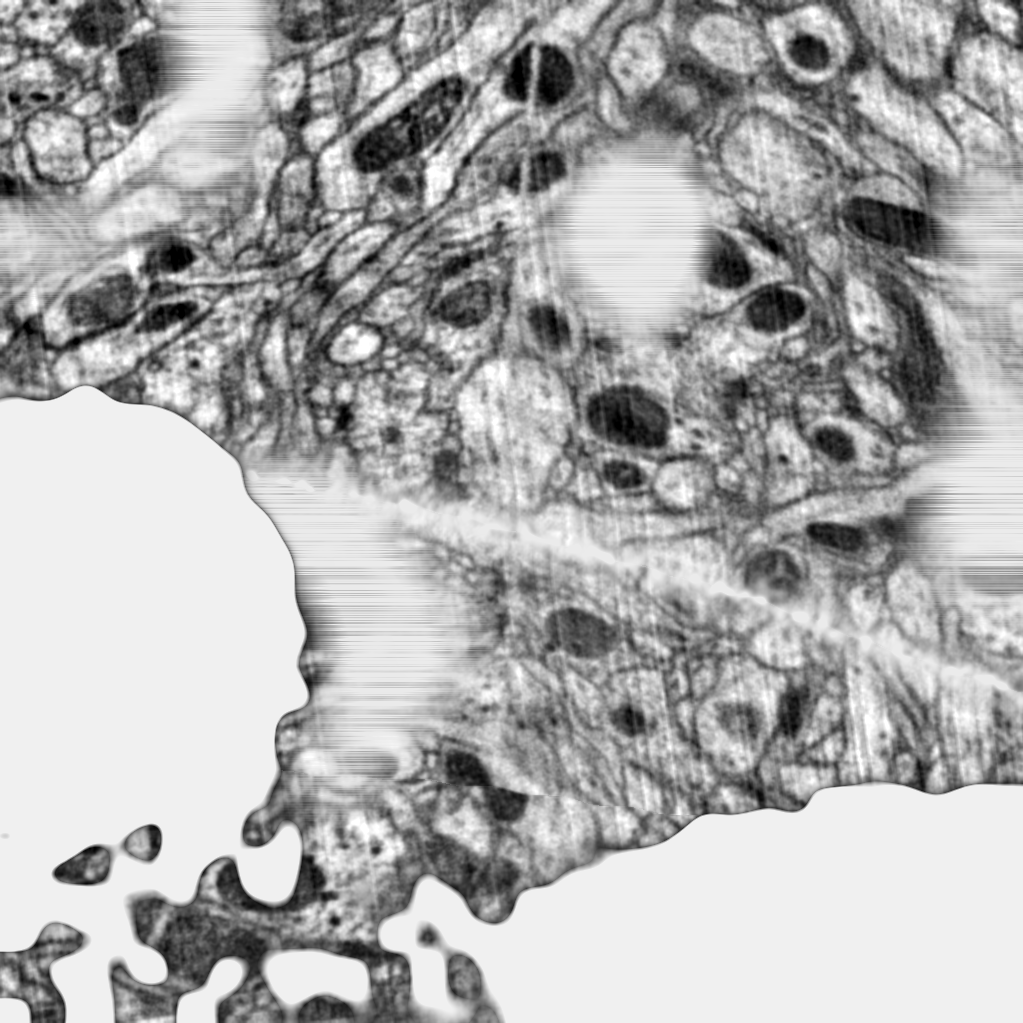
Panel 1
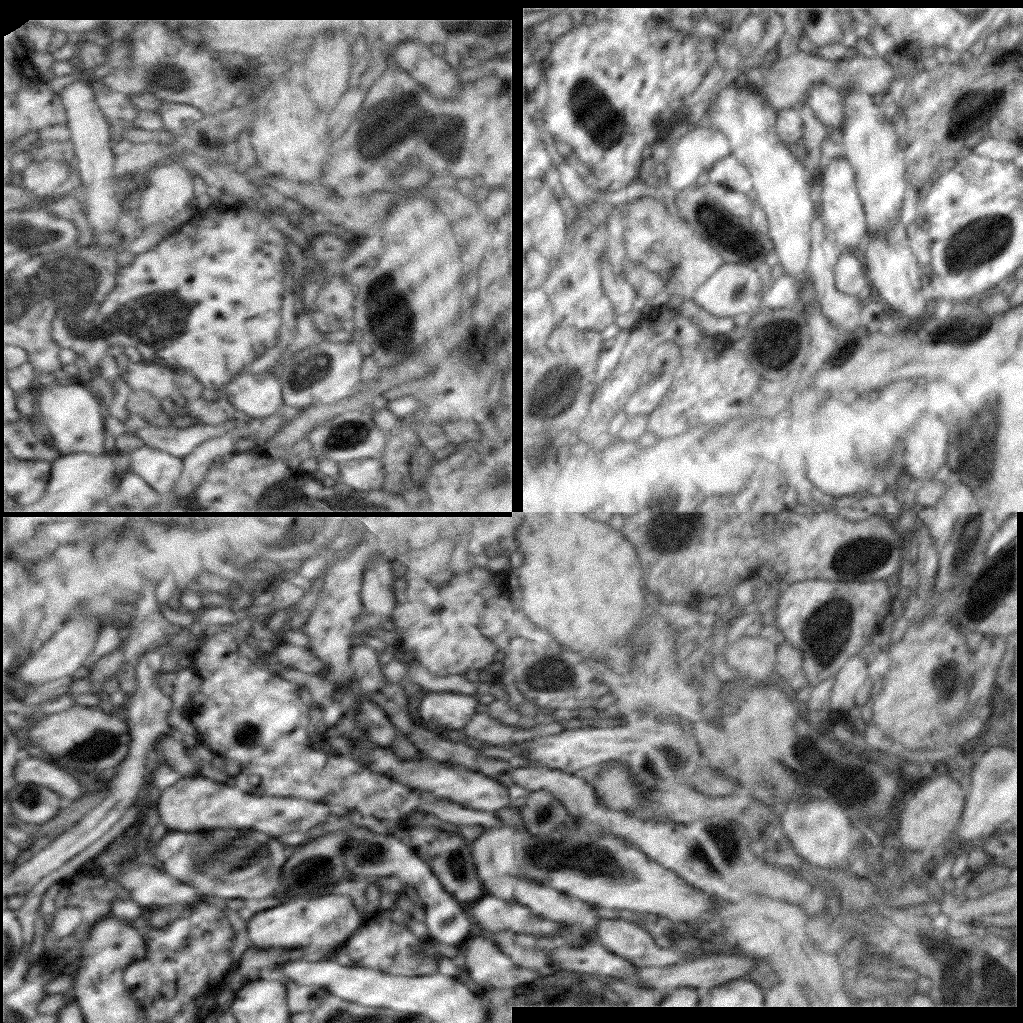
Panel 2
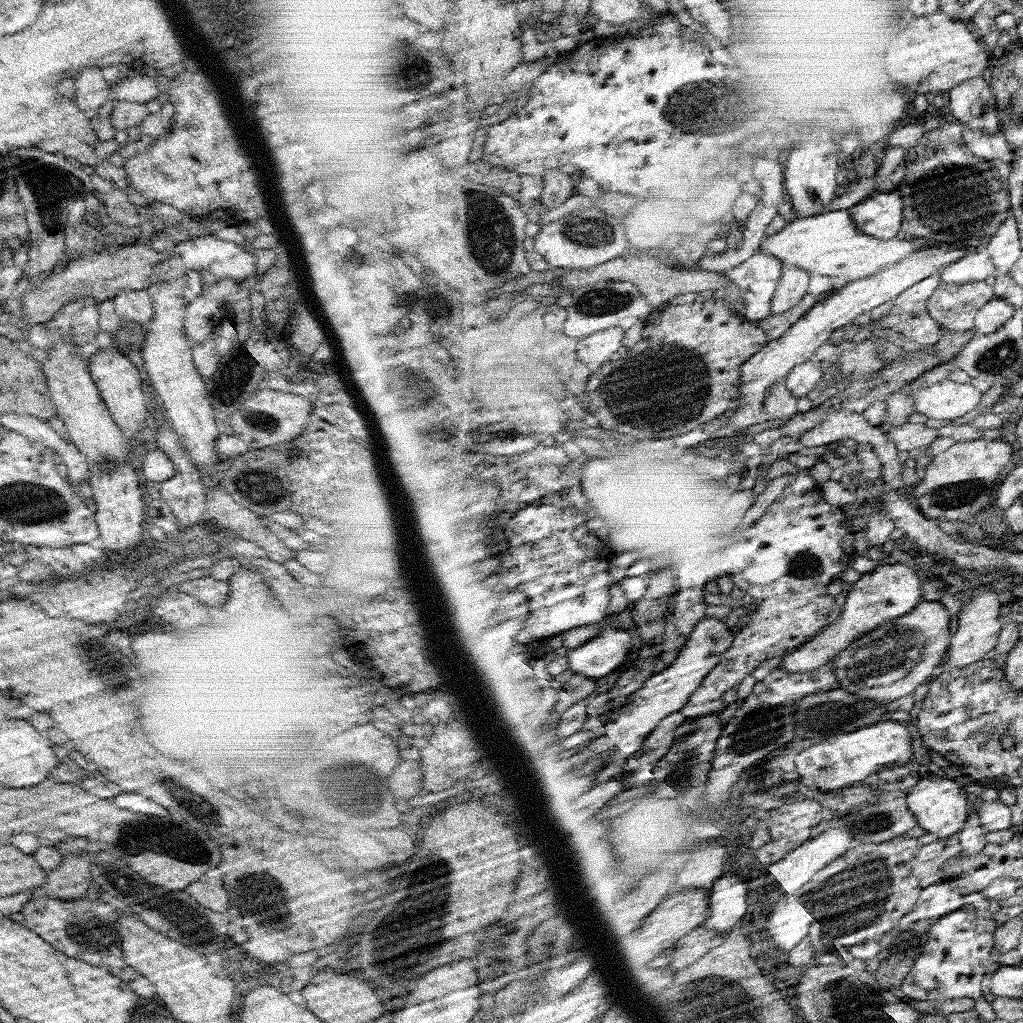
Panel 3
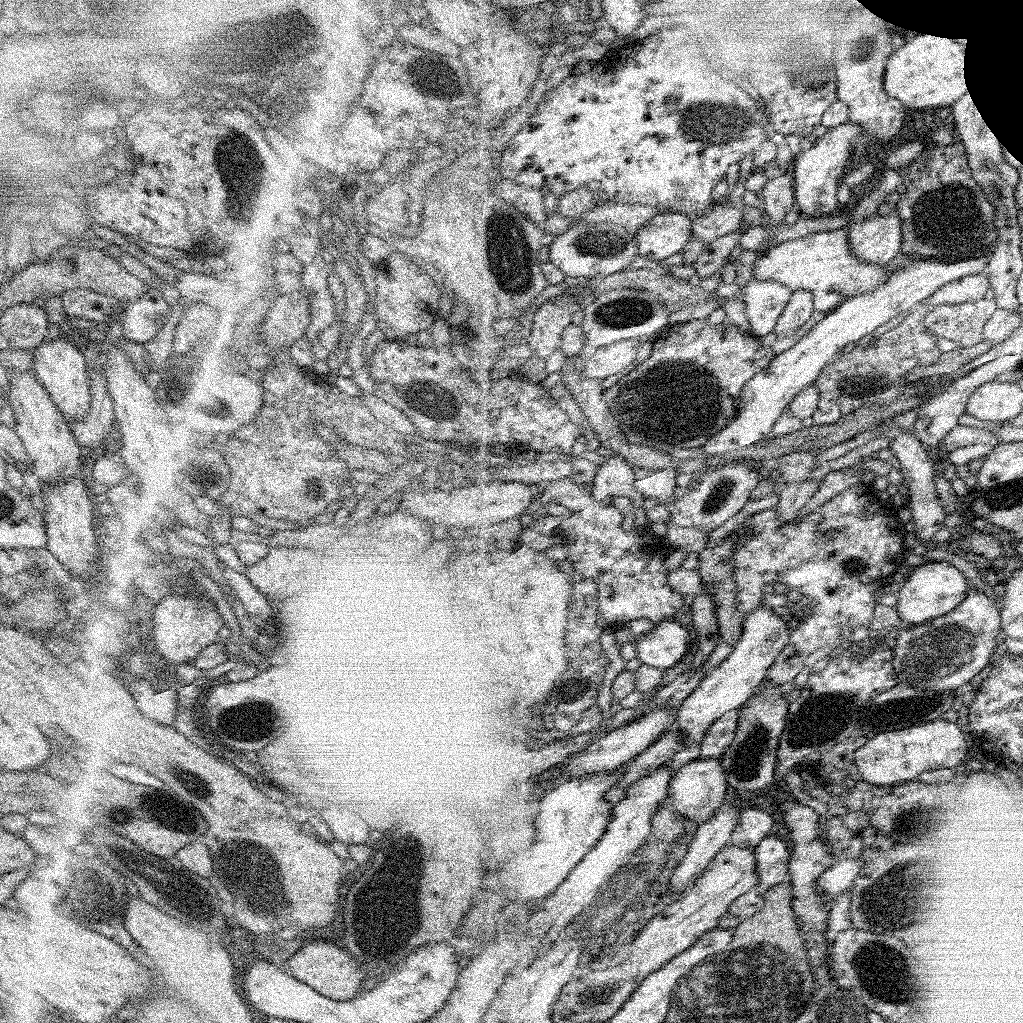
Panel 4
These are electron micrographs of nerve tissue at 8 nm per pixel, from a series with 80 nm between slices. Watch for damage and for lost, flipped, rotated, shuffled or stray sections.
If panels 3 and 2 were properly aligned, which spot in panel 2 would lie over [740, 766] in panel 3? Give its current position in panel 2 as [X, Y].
[397, 874]

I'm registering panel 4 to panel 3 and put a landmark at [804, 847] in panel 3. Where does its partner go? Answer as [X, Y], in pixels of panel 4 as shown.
[861, 844]

